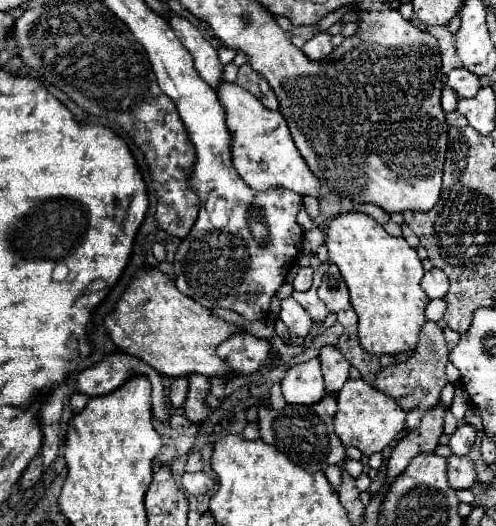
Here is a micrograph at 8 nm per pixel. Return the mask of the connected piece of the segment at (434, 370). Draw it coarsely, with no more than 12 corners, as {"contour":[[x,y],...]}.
{"contour":[[424,323],[374,385],[406,411],[434,409],[448,383],[442,329]]}

